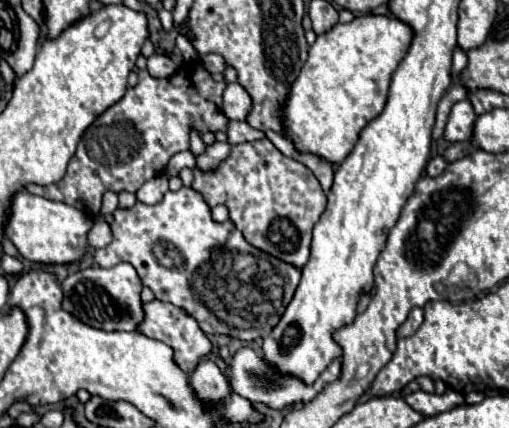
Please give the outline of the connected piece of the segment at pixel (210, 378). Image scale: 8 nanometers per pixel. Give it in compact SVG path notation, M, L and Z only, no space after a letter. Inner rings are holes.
M209 359L199 361L199 365L193 369L191 387L195 389L197 399L201 399L207 405L215 405L215 403L223 401L225 397L229 397L229 393L231 393L227 377Z

